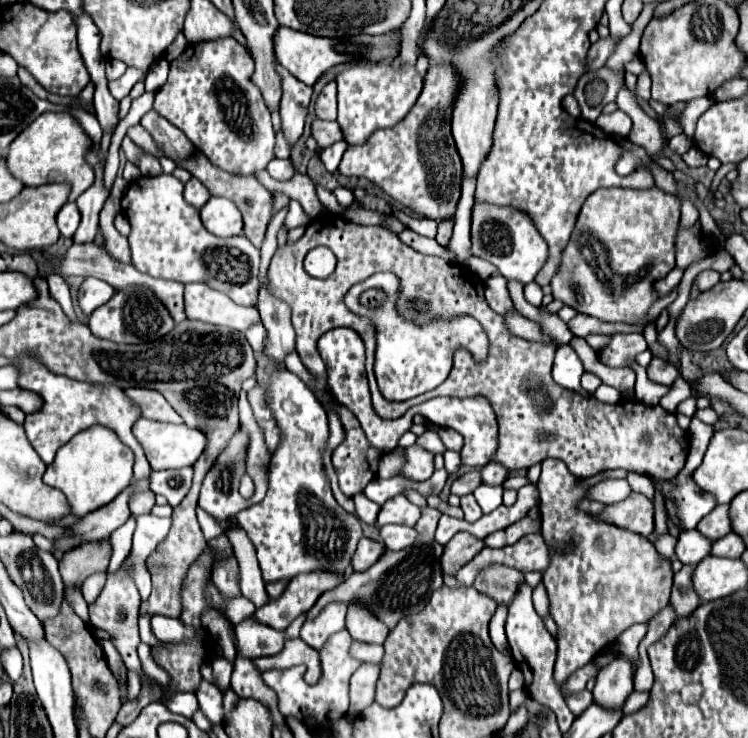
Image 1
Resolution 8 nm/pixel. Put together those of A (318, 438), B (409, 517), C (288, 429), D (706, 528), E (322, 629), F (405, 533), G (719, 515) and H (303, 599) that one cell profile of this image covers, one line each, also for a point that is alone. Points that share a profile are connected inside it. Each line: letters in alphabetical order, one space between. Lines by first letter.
A C
B
D G
E
F
H

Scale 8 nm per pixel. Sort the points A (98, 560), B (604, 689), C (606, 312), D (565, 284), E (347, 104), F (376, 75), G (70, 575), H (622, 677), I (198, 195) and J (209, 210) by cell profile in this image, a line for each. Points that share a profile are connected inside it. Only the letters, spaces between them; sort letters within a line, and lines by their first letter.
A G
B H
C D
E F
I
J

